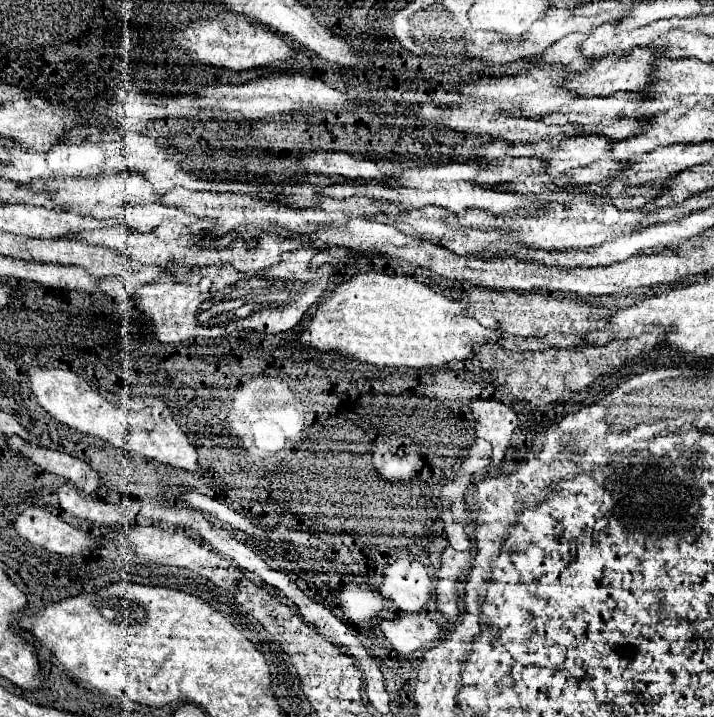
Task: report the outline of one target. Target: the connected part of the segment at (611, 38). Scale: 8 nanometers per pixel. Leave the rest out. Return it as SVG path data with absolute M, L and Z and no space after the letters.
M678 18L676 20L656 20L652 24L640 26L640 28L626 28L620 24L604 24L596 28L590 38L582 44L584 58L604 58L608 54L618 54L620 50L632 50L632 46L648 46L652 44L660 34L680 28Z

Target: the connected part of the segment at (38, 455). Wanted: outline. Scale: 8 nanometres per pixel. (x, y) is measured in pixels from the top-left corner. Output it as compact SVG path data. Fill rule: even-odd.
M10 436L6 444L12 452L20 452L26 458L30 458L34 464L38 464L42 470L70 480L78 490L82 490L86 494L90 494L98 488L98 474L88 464L84 464L78 458L72 458L70 454L46 450L42 446L26 442L20 436Z

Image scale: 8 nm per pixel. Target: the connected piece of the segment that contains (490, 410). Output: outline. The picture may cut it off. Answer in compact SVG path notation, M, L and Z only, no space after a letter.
M474 400L470 410L476 422L476 436L492 445L493 464L501 463L518 426L518 416L508 405L494 400Z

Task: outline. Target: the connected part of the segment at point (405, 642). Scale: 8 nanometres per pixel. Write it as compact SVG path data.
M407 612L393 620L379 620L379 627L398 654L410 654L434 646L440 626L424 614Z

